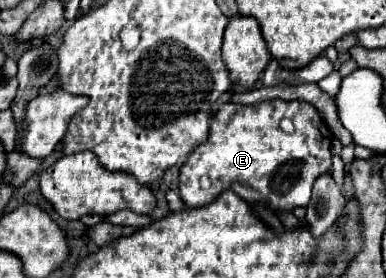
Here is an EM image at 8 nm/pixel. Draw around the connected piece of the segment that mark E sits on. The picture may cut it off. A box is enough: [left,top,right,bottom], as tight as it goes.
[179,100,331,212]

